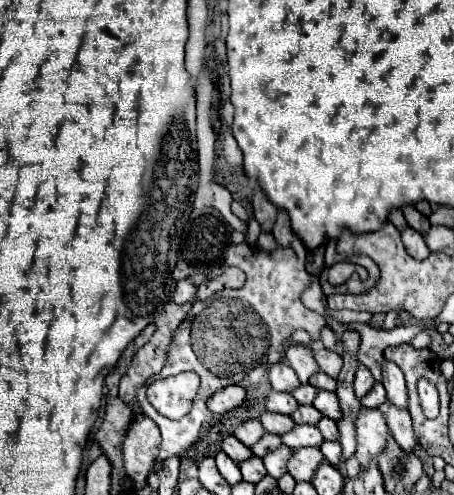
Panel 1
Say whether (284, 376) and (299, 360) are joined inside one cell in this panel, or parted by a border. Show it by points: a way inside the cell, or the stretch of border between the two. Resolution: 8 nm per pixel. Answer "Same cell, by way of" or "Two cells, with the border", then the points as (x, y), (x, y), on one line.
Two cells, with the border (283, 360), (287, 362), (287, 364), (289, 364), (289, 366), (292, 367), (292, 369), (294, 369), (301, 384)

